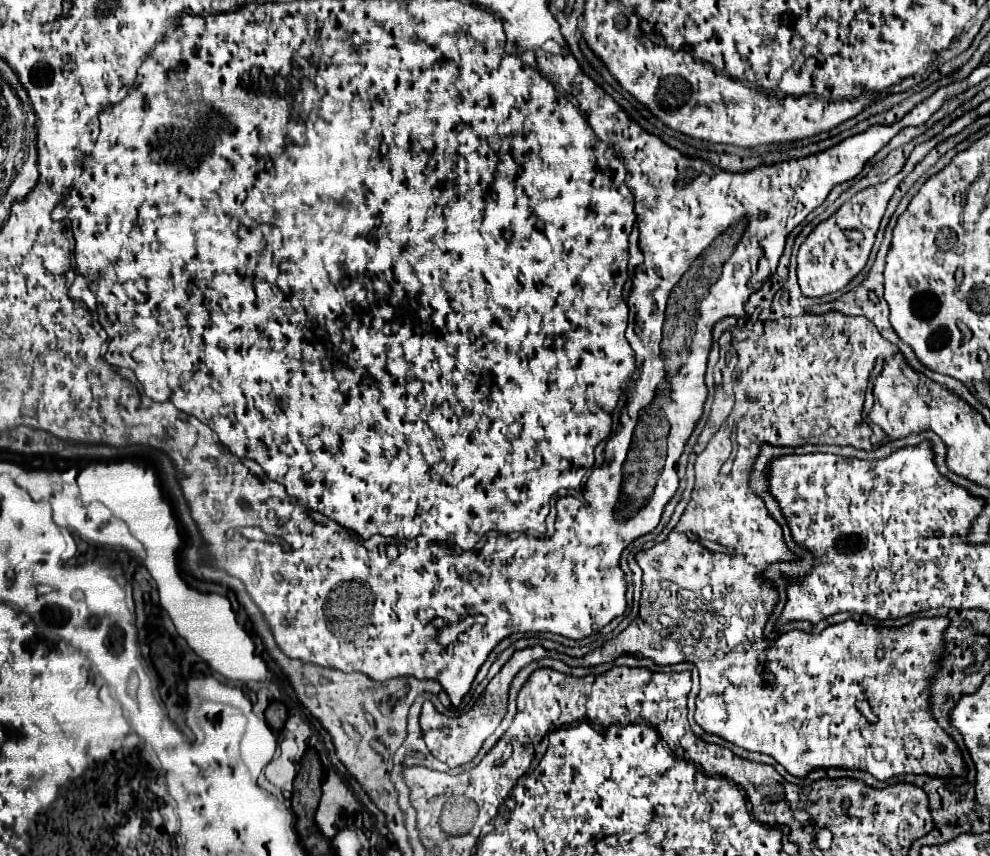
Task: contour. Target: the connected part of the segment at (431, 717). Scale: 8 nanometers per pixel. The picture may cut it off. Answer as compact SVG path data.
M524 648L524 650L516 650L514 656L504 664L504 668L488 682L486 690L482 692L482 696L474 702L472 710L458 716L458 718L448 718L444 714L440 714L432 702L424 702L422 706L422 714L420 714L420 726L422 726L422 734L424 734L424 742L428 746L428 750L442 760L444 764L448 764L450 768L468 764L480 750L482 742L496 730L496 726L502 722L504 714L506 714L506 702L508 702L508 688L512 678L518 674L520 668L524 668L526 664L530 664L534 660L532 656L532 648Z

